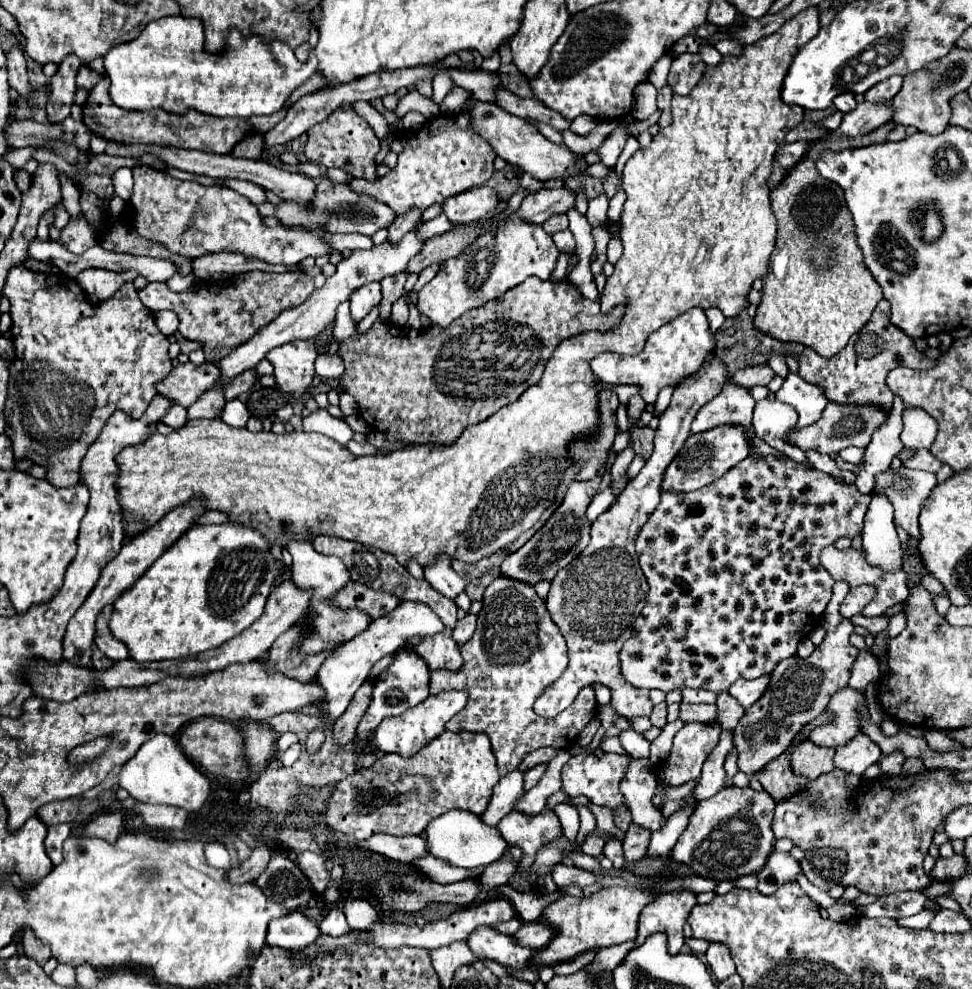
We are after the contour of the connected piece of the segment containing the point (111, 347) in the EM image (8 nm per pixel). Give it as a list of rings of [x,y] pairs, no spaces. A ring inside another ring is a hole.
[[[13,266],[11,270],[9,270],[9,274],[7,274],[7,280],[5,280],[5,286],[3,286],[3,296],[11,302],[11,310],[9,310],[9,314],[11,314],[11,320],[13,320],[13,324],[11,324],[11,336],[13,336],[13,344],[15,344],[15,360],[11,362],[11,366],[9,366],[9,390],[7,390],[7,402],[5,402],[5,420],[7,420],[7,424],[5,424],[5,434],[9,436],[9,440],[13,442],[13,452],[15,452],[15,458],[25,458],[25,460],[31,460],[31,462],[35,462],[35,464],[39,464],[39,466],[43,466],[45,470],[47,470],[47,482],[51,482],[55,488],[67,488],[67,486],[73,486],[75,482],[77,482],[77,470],[79,470],[79,462],[81,462],[81,458],[83,458],[83,454],[87,452],[87,448],[97,440],[97,436],[99,436],[99,432],[101,432],[101,428],[105,426],[105,422],[107,422],[107,418],[111,416],[111,412],[115,412],[117,408],[133,408],[133,418],[141,418],[143,416],[143,412],[147,410],[147,406],[149,406],[149,402],[155,398],[155,394],[157,394],[157,390],[155,390],[155,386],[163,380],[163,378],[167,378],[167,374],[171,372],[171,358],[169,358],[169,354],[167,354],[167,350],[169,350],[169,340],[161,334],[161,330],[157,328],[157,324],[155,324],[155,314],[151,312],[151,310],[147,310],[143,304],[141,304],[141,300],[137,298],[137,290],[135,290],[135,286],[133,286],[133,280],[129,280],[129,282],[125,282],[111,298],[107,298],[107,300],[101,300],[101,302],[97,302],[97,304],[91,304],[89,300],[87,300],[87,294],[83,292],[83,288],[73,280],[73,278],[69,278],[67,274],[63,274],[63,272],[57,272],[57,274],[53,274],[53,272],[33,272],[33,270],[29,270],[29,268],[23,268],[23,266]],[[27,416],[33,416],[33,426],[39,430],[37,432],[37,436],[31,436],[27,430],[25,430],[25,426],[23,424],[27,424]]]

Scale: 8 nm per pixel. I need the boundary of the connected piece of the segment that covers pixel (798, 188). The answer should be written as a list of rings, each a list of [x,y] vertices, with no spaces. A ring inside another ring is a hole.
[[[887,122],[863,138],[827,136],[813,142],[807,156],[775,190],[771,190],[771,210],[777,218],[777,240],[769,262],[771,272],[763,280],[765,288],[753,320],[759,334],[781,342],[797,342],[815,350],[823,358],[831,358],[841,352],[849,338],[869,322],[875,306],[883,298],[883,292],[863,264],[863,252],[853,228],[855,224],[841,190],[819,176],[815,162],[825,150],[837,152],[885,142],[893,126],[893,122]],[[819,242],[827,242],[827,246],[831,246],[831,266],[827,266],[827,270],[815,270],[815,266],[811,266],[811,258],[807,258]]]

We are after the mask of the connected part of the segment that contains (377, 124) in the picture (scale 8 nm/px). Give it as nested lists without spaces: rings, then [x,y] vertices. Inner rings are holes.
[[[355,102],[353,108],[355,108],[355,110],[369,122],[369,126],[375,130],[376,136],[382,142],[386,137],[389,127],[386,119],[383,118],[383,116],[369,104],[369,102]]]

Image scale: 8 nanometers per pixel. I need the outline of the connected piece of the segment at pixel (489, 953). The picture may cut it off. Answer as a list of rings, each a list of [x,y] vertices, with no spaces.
[[[481,926],[465,942],[479,960],[489,958],[489,960],[499,962],[501,966],[517,968],[517,970],[529,970],[531,968],[531,966],[527,966],[527,958],[531,958],[531,954],[535,950],[517,946],[511,936],[499,934],[493,928]]]

